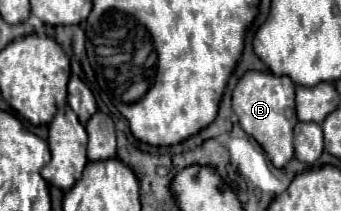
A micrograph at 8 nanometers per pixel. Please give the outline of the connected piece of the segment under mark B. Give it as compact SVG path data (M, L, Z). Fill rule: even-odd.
M247 70L233 90L233 112L237 114L241 128L263 146L273 166L283 168L293 158L293 128L297 124L297 110L295 84L289 76Z

